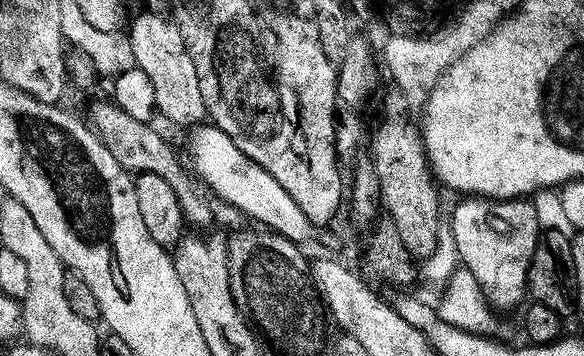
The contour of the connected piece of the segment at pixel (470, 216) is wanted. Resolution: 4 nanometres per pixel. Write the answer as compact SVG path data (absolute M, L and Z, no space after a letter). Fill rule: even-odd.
M469 195L458 201L461 202L453 209L451 232L460 264L475 275L486 301L494 310L520 306L527 297L531 255L543 232L532 200L498 201Z

